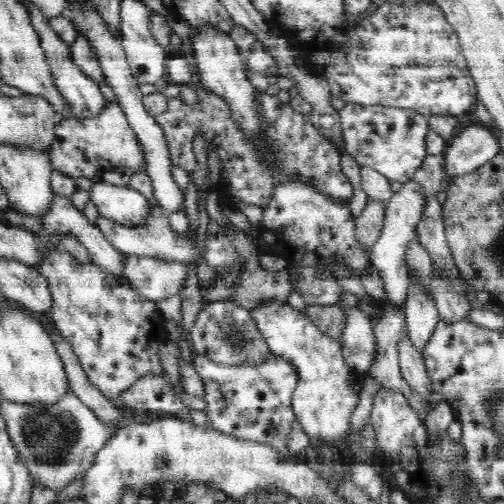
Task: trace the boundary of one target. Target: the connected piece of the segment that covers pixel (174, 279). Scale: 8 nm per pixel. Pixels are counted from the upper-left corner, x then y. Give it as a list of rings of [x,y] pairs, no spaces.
[[[133,254],[124,259],[122,276],[144,299],[159,301],[182,292],[188,274],[186,263]]]

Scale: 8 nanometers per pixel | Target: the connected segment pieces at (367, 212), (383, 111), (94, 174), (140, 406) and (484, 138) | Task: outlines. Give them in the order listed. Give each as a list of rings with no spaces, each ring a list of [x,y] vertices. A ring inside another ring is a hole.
[[[369,201],[362,212],[355,216],[356,237],[364,249],[370,249],[382,234],[385,222],[385,206],[380,201]]]
[[[346,103],[339,110],[339,116],[343,128],[344,150],[361,167],[372,167],[390,181],[405,183],[413,178],[426,156],[425,138],[431,130],[424,115],[402,107],[364,107],[356,103]]]
[[[106,102],[100,114],[85,119],[58,118],[49,151],[53,172],[70,178],[88,178],[94,183],[128,186],[132,174],[146,169],[146,155],[121,109],[120,104]]]
[[[164,372],[144,374],[139,381],[120,393],[118,399],[123,406],[128,406],[139,413],[168,412],[182,422],[191,422],[191,412],[178,397],[175,397]]]
[[[484,125],[464,127],[451,139],[444,156],[444,177],[474,172],[501,152],[498,136]]]

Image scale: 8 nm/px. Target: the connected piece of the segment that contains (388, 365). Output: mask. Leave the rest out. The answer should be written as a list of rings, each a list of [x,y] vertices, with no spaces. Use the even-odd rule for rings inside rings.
[[[406,303],[394,305],[391,310],[388,310],[388,305],[385,305],[385,308],[384,316],[373,327],[374,337],[376,337],[376,360],[368,373],[362,375],[377,378],[381,388],[400,390],[410,403],[410,407],[418,414],[418,418],[425,424],[428,412],[423,409],[421,399],[414,394],[408,382],[403,379],[400,368],[398,344],[408,332],[406,311],[404,311]]]

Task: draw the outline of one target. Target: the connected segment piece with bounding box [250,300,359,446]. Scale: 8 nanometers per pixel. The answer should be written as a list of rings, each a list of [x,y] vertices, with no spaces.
[[[272,300],[258,304],[250,313],[264,335],[270,352],[286,358],[299,374],[292,394],[292,408],[304,433],[309,439],[320,439],[330,446],[350,441],[353,436],[350,416],[358,404],[359,394],[350,385],[354,372],[344,361],[340,340],[320,331],[306,313],[292,308],[288,303]]]

